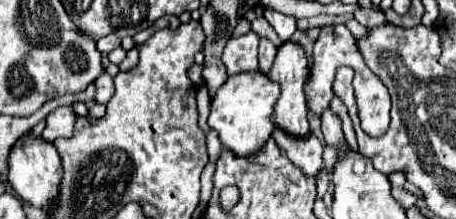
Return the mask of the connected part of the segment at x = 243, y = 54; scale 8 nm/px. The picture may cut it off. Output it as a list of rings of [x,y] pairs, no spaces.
[[[247,32],[243,36],[233,38],[223,50],[223,64],[229,74],[258,70],[259,36],[255,32]]]

